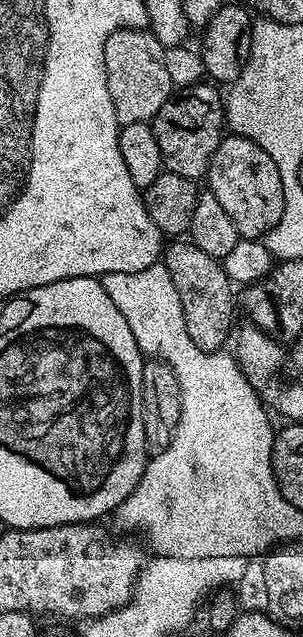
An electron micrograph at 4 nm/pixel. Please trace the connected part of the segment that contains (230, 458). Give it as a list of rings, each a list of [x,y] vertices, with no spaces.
[[[163,261],[156,262],[150,268],[142,268],[142,272],[110,272],[103,275],[102,281],[106,296],[110,296],[118,312],[126,316],[126,324],[130,324],[130,332],[134,332],[140,353],[149,359],[170,364],[170,368],[174,368],[174,376],[178,376],[180,389],[180,419],[170,444],[165,450],[149,457],[142,480],[114,511],[114,519],[124,529],[121,531],[137,530],[144,534],[143,541],[148,541],[162,558],[178,556],[178,560],[202,560],[206,556],[228,556],[228,530],[240,522],[240,518],[236,518],[236,510],[228,510],[228,506],[232,506],[232,502],[228,502],[228,490],[240,490],[244,466],[272,462],[274,425],[256,395],[259,394],[257,387],[249,384],[240,363],[231,353],[203,350],[194,344],[194,340],[190,340],[182,301]]]

